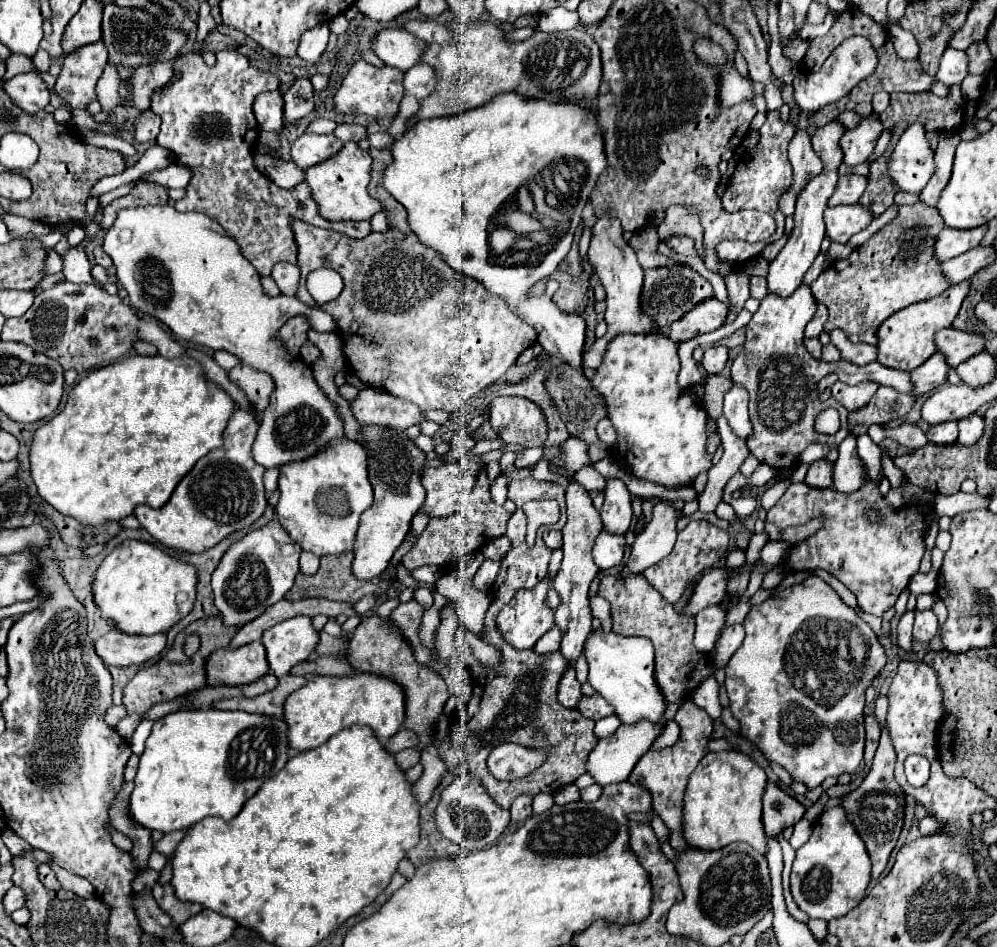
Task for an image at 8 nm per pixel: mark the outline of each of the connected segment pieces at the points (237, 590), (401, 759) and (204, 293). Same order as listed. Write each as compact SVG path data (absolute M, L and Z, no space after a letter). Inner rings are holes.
M275 518L269 520L263 528L251 530L235 544L231 544L229 550L223 554L219 568L215 568L211 582L215 606L221 612L225 626L243 626L261 616L267 606L279 602L293 586L293 580L299 572L299 554L299 544L295 544L291 536L287 536L287 532ZM287 544L293 546L293 552L283 556L281 548Z
M409 748L409 750L403 750L403 752L395 754L395 760L399 762L399 766L401 766L403 770L415 766L415 764L419 762L419 758L421 758L421 752L415 750L415 748Z
M143 206L143 208L127 208L117 214L115 224L105 234L103 250L111 256L115 268L117 268L117 280L129 294L129 304L135 310L141 310L143 314L149 314L157 320L161 320L175 338L181 338L185 342L205 346L211 350L225 350L233 356L237 356L243 364L267 372L273 376L275 390L271 394L271 402L263 412L263 418L259 422L257 440L253 444L253 456L259 464L265 468L281 468L289 462L307 460L321 450L325 450L333 440L343 438L343 418L337 412L337 406L327 398L323 388L317 384L313 376L313 368L307 366L299 356L291 356L287 346L276 339L276 333L292 316L297 316L307 310L303 302L289 296L267 296L261 288L261 278L249 260L241 254L239 244L223 232L223 226L219 226L209 216L203 216L201 212L177 212L173 206ZM143 260L157 260L167 270L167 278L171 284L169 298L153 296L143 290L141 284L141 266Z

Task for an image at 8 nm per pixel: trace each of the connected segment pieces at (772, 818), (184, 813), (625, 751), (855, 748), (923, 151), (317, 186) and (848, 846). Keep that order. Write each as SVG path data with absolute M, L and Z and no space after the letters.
M769 782L763 794L763 826L765 834L777 838L785 828L795 826L805 814L805 806Z
M217 708L179 710L159 718L145 742L129 812L137 824L165 834L207 816L231 820L263 782L285 768L287 760L289 740L283 718Z
M637 722L637 724L621 724L615 734L607 736L607 738L601 738L597 742L597 746L591 750L589 758L587 758L587 772L595 778L595 784L599 786L607 786L607 784L617 784L617 782L623 782L627 780L627 776L631 774L633 766L637 764L637 760L649 750L651 742L659 736L659 730L661 726L659 724L651 724L651 722Z
M809 576L805 582L795 584L783 592L779 592L773 598L767 598L763 604L759 606L751 606L749 614L743 620L743 628L745 628L745 640L741 644L741 648L737 648L737 652L731 656L731 660L727 662L727 694L729 694L729 710L733 712L733 718L739 722L739 734L753 742L767 760L781 764L797 782L803 782L809 790L819 786L825 778L829 776L841 776L841 774L853 774L859 764L863 762L863 746L865 746L865 730L863 730L863 706L865 706L865 688L873 682L873 678L883 670L887 656L885 656L885 648L879 642L877 634L869 628L867 622L863 622L853 608L849 608L839 594L819 576Z
M911 124L891 154L889 176L899 190L919 194L929 182L933 170L933 150L925 140L925 130L921 124Z
M345 142L339 154L317 164L315 168L309 168L305 172L307 174L305 182L313 190L313 198L319 204L319 214L327 220L369 220L373 214L381 212L383 210L381 200L373 198L367 190L371 182L371 168L373 158L355 142Z
M841 804L827 808L815 822L811 838L797 850L793 870L791 870L791 894L793 894L795 902L799 904L799 908L803 912L809 914L809 918L821 918L821 920L829 922L833 918L845 916L849 910L853 910L865 898L869 880L871 880L871 862L869 862L863 840L859 838L859 834L851 826L851 822L847 820L845 808Z

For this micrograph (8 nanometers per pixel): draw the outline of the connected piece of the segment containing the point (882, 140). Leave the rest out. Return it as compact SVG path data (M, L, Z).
M883 133L880 135L879 139L877 140L875 150L873 151L873 154L868 158L868 162L872 163L873 160L876 160L879 156L881 156L884 151L886 150L886 147L889 145L890 141L892 139L891 133Z

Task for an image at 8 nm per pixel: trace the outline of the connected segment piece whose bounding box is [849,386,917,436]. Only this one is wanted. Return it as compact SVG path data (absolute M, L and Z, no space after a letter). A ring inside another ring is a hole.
M879 386L871 402L857 412L849 414L849 430L853 436L865 434L871 424L889 424L895 418L903 418L915 404L913 394L903 394L889 386Z

